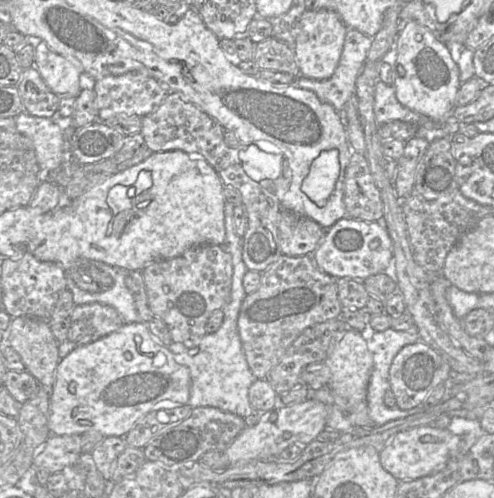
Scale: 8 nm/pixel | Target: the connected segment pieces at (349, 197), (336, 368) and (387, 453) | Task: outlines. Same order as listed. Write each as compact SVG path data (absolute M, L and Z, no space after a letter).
M353 151L344 176L344 194L347 217L377 222L384 215L380 191L363 154Z
M354 329L347 330L324 362L331 372L327 386L333 394L335 405L349 416L349 420L354 426L366 426L371 419L368 415L367 387L374 362L368 343L362 337L361 332Z
M423 425L397 433L380 451L380 463L382 467L398 481L415 480L421 477L435 474L446 467L451 452L462 450L463 455L470 448L471 440L463 439L447 429L439 429L434 426Z

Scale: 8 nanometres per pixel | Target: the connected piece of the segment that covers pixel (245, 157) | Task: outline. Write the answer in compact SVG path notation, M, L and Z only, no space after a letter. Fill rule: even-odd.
M256 144L241 145L239 158L246 174L256 182L275 180L282 172L283 154L269 153Z

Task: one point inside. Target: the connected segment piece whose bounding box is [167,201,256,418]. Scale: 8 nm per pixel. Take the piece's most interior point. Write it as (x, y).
(220, 377)

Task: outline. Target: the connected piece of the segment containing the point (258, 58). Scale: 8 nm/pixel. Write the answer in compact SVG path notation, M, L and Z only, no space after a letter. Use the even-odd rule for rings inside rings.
M274 37L256 43L253 61L261 70L286 72L300 76L294 52Z

